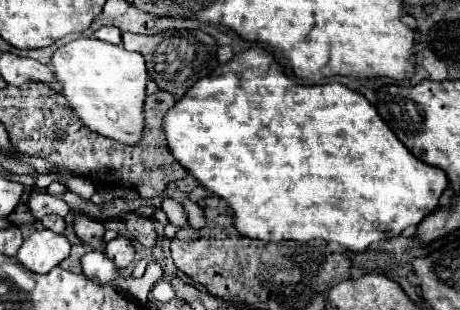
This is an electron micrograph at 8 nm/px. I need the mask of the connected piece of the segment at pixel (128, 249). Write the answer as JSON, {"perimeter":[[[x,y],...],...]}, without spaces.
{"perimeter":[[[115,237],[113,241],[109,241],[105,245],[105,255],[107,255],[107,259],[111,259],[117,265],[117,269],[123,269],[133,261],[135,247],[131,245],[131,241],[127,237]]]}

